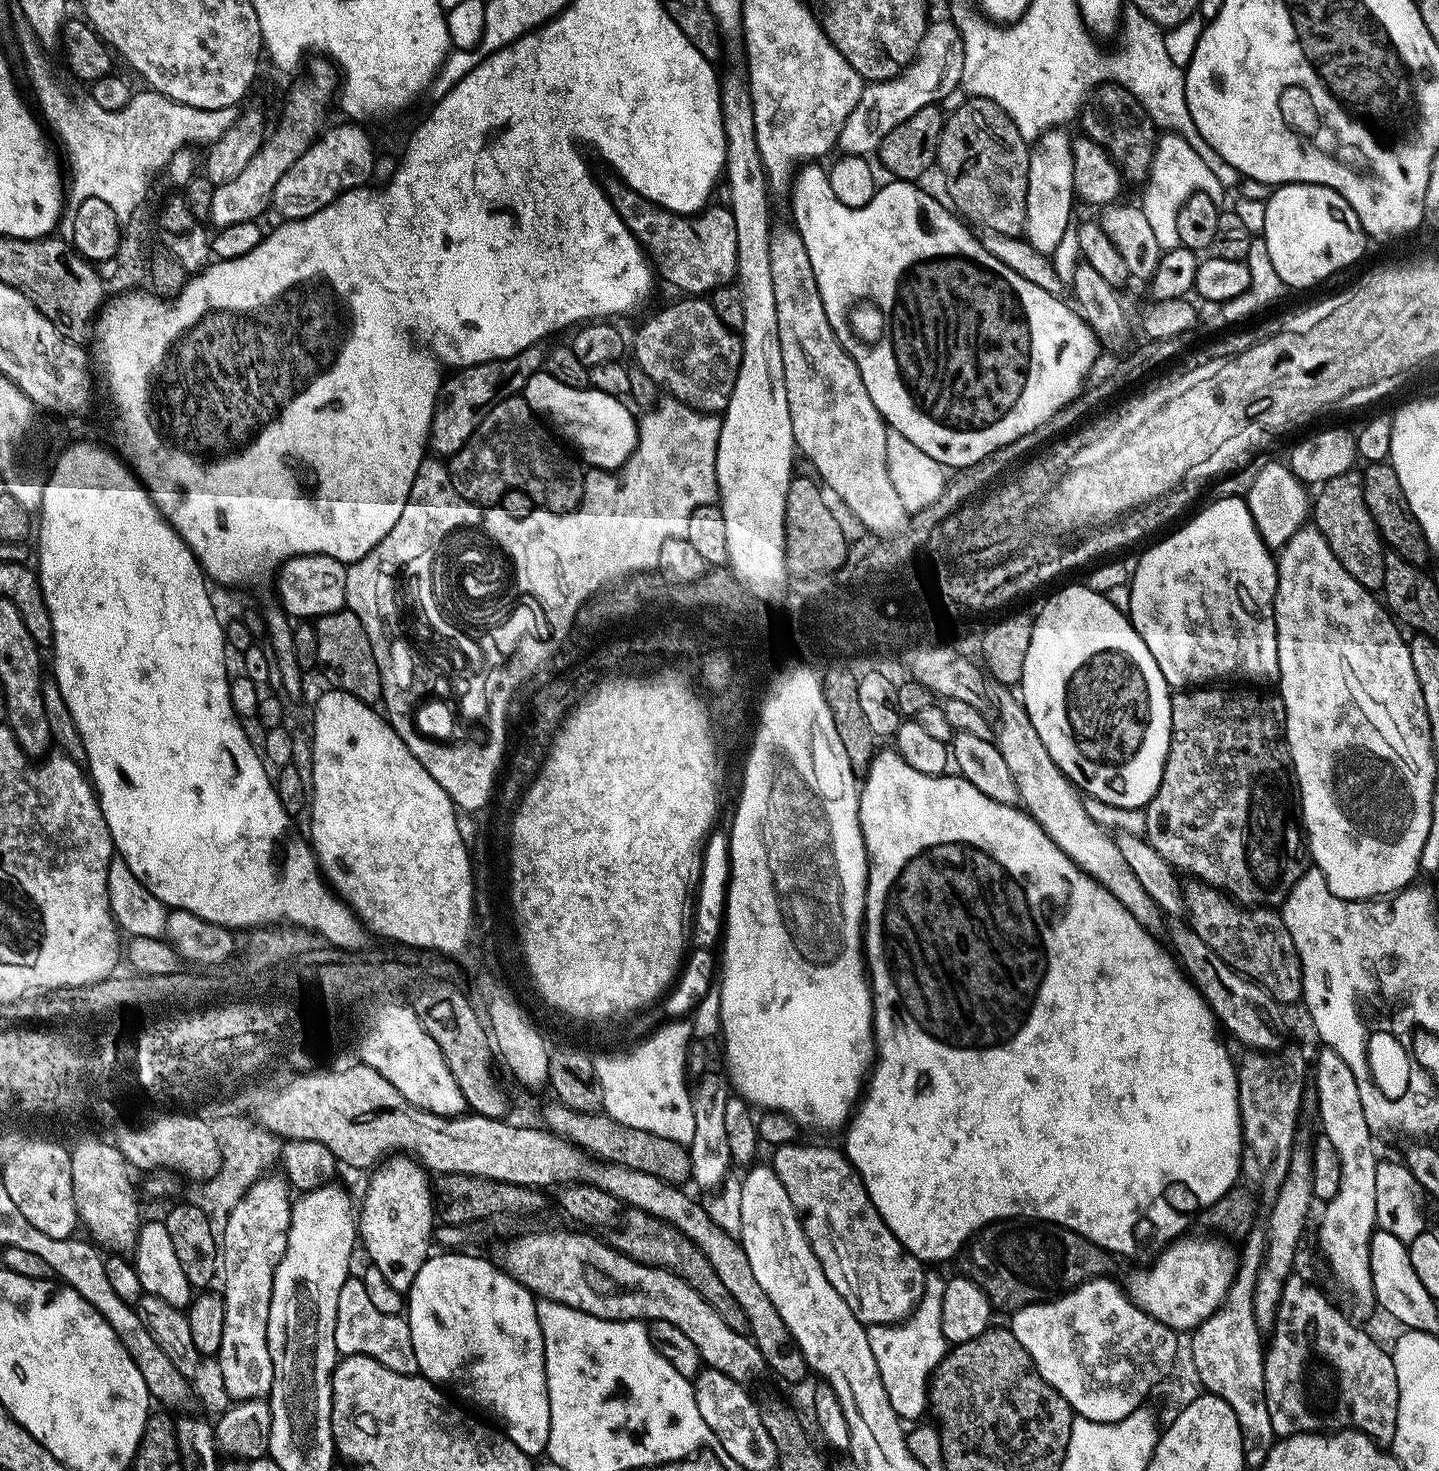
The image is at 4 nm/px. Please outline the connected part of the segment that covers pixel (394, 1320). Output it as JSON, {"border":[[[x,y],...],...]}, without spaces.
{"border":[[[349,1275],[338,1294],[334,1342],[341,1357],[369,1356],[398,1374],[414,1376],[419,1373],[418,1357],[414,1355],[414,1342],[410,1338],[407,1319],[403,1315],[382,1314],[382,1310],[376,1309],[374,1302],[370,1302],[370,1294],[366,1294],[366,1286],[359,1275]]]}

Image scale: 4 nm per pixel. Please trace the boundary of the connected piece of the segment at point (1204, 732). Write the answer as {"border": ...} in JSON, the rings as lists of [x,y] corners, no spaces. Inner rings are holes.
{"border":[[[1196,686],[1191,690],[1172,692],[1172,733],[1170,734],[1170,750],[1166,754],[1166,762],[1162,770],[1162,782],[1154,794],[1154,798],[1146,805],[1148,812],[1144,816],[1143,835],[1148,844],[1162,854],[1168,864],[1175,865],[1189,872],[1189,877],[1197,881],[1211,884],[1213,888],[1232,896],[1237,903],[1250,906],[1270,906],[1274,902],[1274,892],[1287,892],[1302,878],[1306,871],[1306,840],[1302,835],[1302,824],[1298,819],[1298,789],[1294,783],[1292,759],[1288,753],[1288,741],[1284,738],[1284,704],[1279,695],[1268,690],[1253,690],[1248,686],[1240,686],[1237,692],[1231,692],[1228,686]]]}

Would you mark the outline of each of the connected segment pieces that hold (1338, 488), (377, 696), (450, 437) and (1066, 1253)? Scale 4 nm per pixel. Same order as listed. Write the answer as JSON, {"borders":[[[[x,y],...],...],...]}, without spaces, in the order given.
{"borders":[[[[1345,474],[1338,478],[1330,478],[1324,484],[1319,485],[1314,503],[1310,508],[1310,516],[1314,526],[1326,538],[1330,550],[1334,550],[1334,558],[1346,566],[1346,574],[1354,578],[1373,594],[1379,593],[1384,587],[1384,554],[1386,545],[1380,538],[1380,531],[1370,518],[1370,510],[1366,510],[1366,498],[1362,494],[1362,475]]],[[[347,610],[331,612],[325,616],[315,617],[314,627],[316,637],[318,638],[318,658],[316,659],[316,663],[319,671],[324,671],[325,678],[332,683],[329,685],[331,685],[333,689],[358,698],[363,704],[379,705],[382,700],[382,678],[380,677],[378,666],[376,665],[374,650],[370,646],[370,638],[366,634],[366,630],[362,626],[358,614]]],[[[531,344],[526,350],[522,350],[510,358],[491,360],[481,364],[471,364],[469,368],[453,371],[451,373],[452,377],[449,380],[447,377],[441,383],[440,395],[436,398],[436,412],[432,416],[432,425],[428,431],[428,443],[431,451],[436,451],[433,453],[440,458],[455,456],[458,450],[462,450],[464,443],[472,437],[474,430],[478,430],[482,418],[486,418],[486,414],[490,414],[490,410],[494,410],[494,406],[498,406],[498,402],[523,393],[526,382],[530,382],[532,375],[543,369],[545,355],[545,349],[540,344]]],[[[1024,1218],[1015,1220],[997,1220],[995,1224],[987,1224],[975,1236],[969,1239],[963,1249],[963,1275],[977,1284],[986,1294],[993,1309],[1000,1308],[1005,1314],[1016,1312],[1027,1304],[1039,1304],[1073,1292],[1075,1288],[1087,1282],[1103,1277],[1112,1268],[1113,1253],[1105,1251],[1094,1242],[1082,1238],[1074,1230],[1063,1228],[1047,1222],[1029,1222]]]]}

